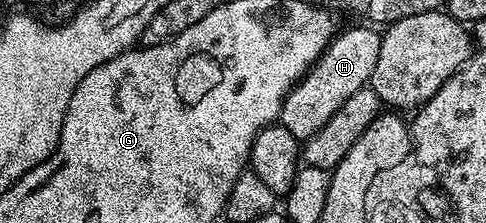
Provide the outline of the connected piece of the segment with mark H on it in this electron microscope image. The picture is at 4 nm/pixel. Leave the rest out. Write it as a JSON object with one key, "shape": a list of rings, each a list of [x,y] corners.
{"shape":[[[376,28],[345,29],[334,36],[329,46],[319,55],[317,62],[309,68],[300,81],[293,86],[293,90],[285,97],[281,108],[279,123],[295,135],[298,143],[304,143],[320,131],[327,124],[327,119],[355,95],[355,91],[369,85],[371,75],[375,71],[375,62],[379,59],[381,33]]]}

